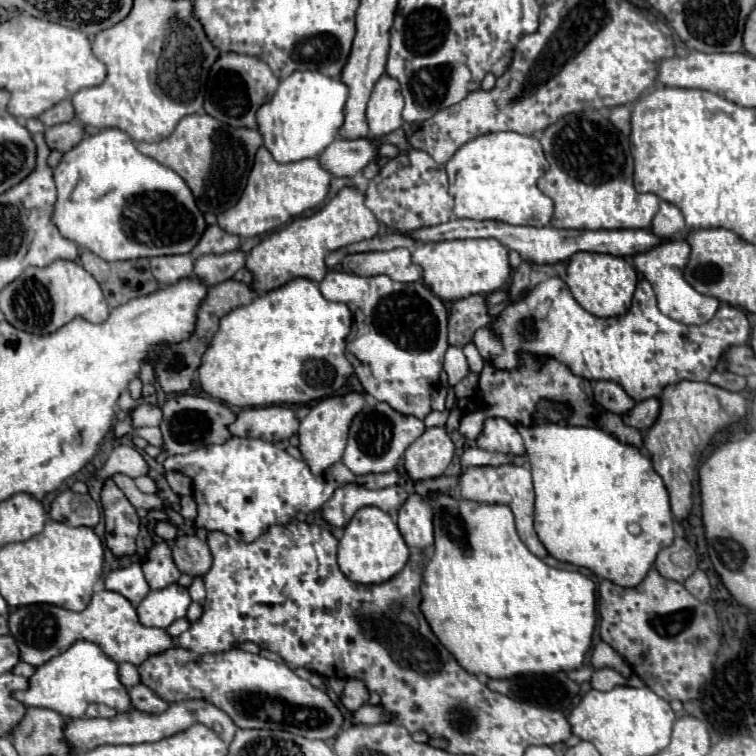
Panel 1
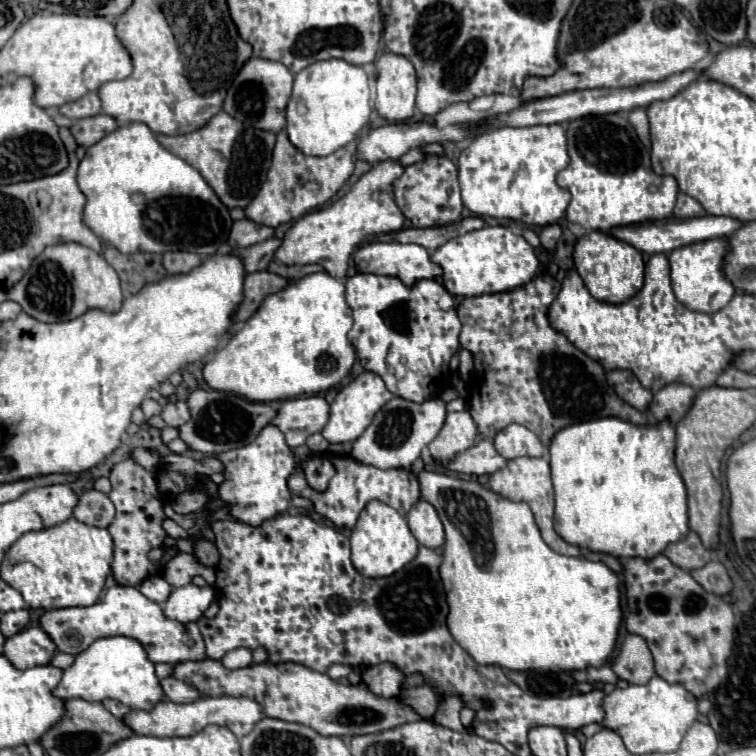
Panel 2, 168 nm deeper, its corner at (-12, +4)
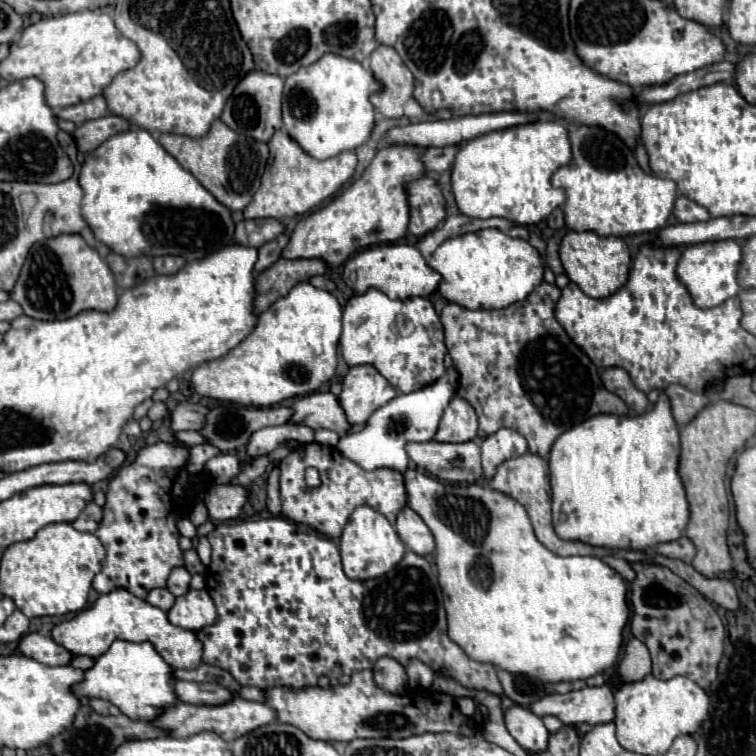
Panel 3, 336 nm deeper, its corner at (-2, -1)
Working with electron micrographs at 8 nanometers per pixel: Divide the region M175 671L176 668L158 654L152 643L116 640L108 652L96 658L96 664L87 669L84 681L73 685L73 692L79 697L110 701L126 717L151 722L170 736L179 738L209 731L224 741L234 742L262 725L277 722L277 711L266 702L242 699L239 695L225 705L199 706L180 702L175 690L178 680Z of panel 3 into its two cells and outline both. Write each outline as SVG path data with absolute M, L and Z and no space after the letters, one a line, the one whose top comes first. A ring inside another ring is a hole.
M116 640L108 652L96 658L96 664L87 669L84 681L73 685L73 692L79 697L110 701L121 714L132 720L151 722L165 709L181 703L175 690L178 680L175 671L176 668L158 654L152 643Z
M239 695L225 705L199 706L191 703L181 702L173 708L165 709L155 721L151 721L155 727L160 727L167 731L170 736L185 738L192 737L202 731L216 733L224 741L234 742L238 737L243 737L251 733L254 729L277 722L277 711L272 709L266 702L250 701L242 699Z

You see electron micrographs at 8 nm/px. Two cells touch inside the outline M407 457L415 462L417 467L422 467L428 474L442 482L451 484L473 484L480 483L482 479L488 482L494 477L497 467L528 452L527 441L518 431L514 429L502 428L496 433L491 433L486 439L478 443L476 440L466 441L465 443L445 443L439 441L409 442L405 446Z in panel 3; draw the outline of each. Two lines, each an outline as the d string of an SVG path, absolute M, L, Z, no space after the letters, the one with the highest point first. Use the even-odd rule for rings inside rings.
M502 428L480 441L483 479L488 482L494 477L497 467L528 452L527 441L518 431Z
M476 440L466 441L465 443L445 443L439 441L409 442L405 446L407 457L415 462L417 467L422 467L428 474L442 482L451 484L473 484L480 483L483 479L481 465L481 446Z

